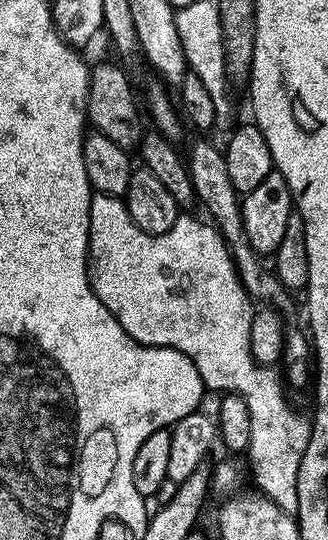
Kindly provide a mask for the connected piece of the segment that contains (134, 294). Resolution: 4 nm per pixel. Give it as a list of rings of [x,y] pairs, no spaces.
[[[94,193],[89,199],[89,258],[91,259],[93,291],[97,293],[99,300],[107,308],[107,312],[111,312],[115,316],[115,320],[119,320],[119,324],[123,328],[123,332],[127,332],[127,336],[131,336],[136,342],[144,346],[166,346],[167,348],[175,348],[179,352],[183,352],[195,364],[206,391],[221,390],[220,392],[238,394],[247,400],[247,408],[251,408],[251,428],[253,429],[251,455],[253,454],[253,462],[257,465],[256,489],[264,494],[266,498],[273,501],[279,508],[283,508],[283,512],[296,515],[299,508],[299,488],[297,487],[299,484],[299,464],[303,460],[303,452],[307,452],[309,431],[311,429],[310,419],[306,415],[304,418],[303,415],[296,414],[293,411],[292,404],[285,399],[287,386],[283,381],[282,375],[276,369],[261,366],[258,362],[254,362],[251,356],[249,341],[251,340],[251,320],[253,319],[255,302],[245,291],[245,286],[241,283],[241,277],[237,275],[237,267],[233,264],[233,255],[229,253],[229,245],[225,243],[224,236],[221,235],[221,231],[216,226],[208,221],[205,221],[206,223],[200,222],[197,218],[189,217],[193,216],[178,217],[175,225],[166,234],[148,234],[138,228],[135,220],[131,220],[129,207],[125,205],[122,199],[112,198],[106,194]]]

